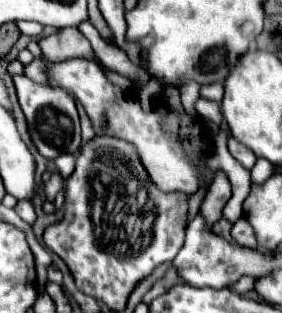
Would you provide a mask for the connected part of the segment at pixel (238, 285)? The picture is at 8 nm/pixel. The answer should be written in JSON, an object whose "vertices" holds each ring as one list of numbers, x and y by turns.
{"vertices":[[242,276,232,287,232,290,238,294,244,294,252,291,256,278,250,276]]}

